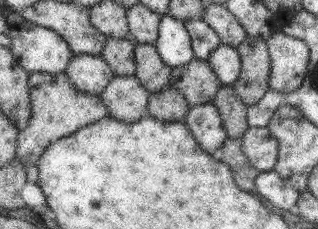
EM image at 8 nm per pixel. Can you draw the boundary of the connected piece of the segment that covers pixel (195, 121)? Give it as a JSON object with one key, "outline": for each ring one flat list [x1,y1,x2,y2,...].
{"outline":[[211,103,190,106,182,122,200,148,209,155,220,148,226,138,218,111]]}

